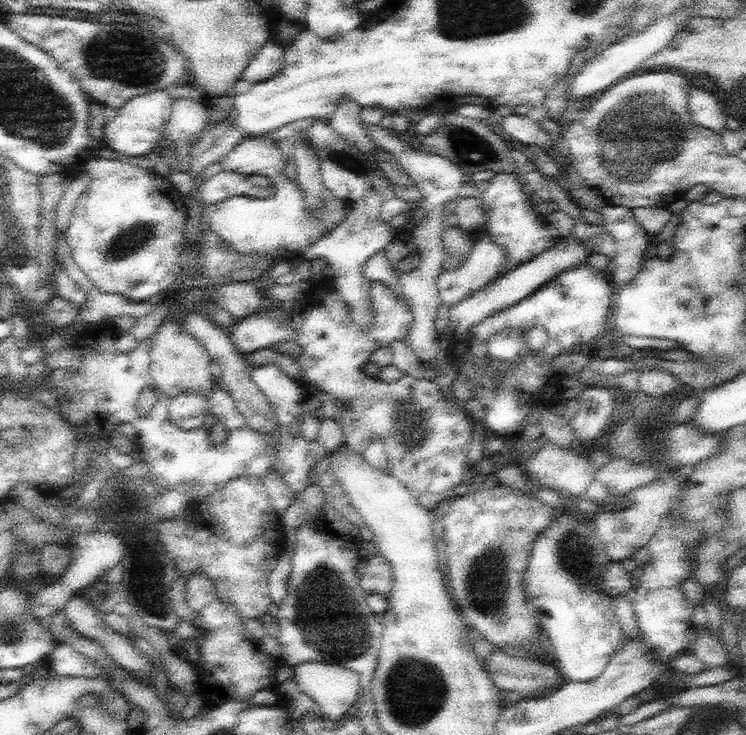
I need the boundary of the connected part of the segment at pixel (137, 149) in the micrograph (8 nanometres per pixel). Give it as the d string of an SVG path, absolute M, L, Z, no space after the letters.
M165 89L131 98L117 110L117 115L105 124L102 139L105 142L105 147L126 155L126 158L129 159L149 154L165 141L165 122L171 113L175 100L168 95Z

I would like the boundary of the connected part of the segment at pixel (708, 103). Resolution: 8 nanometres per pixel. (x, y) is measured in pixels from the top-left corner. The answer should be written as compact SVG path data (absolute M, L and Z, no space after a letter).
M706 86L691 87L688 108L696 126L712 129L717 133L721 133L727 127L723 102Z

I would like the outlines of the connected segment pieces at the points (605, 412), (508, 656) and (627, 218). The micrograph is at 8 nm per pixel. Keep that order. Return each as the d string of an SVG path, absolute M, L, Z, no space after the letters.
M610 387L586 388L582 398L578 398L581 406L578 406L580 409L570 418L570 426L574 429L577 439L581 440L583 448L586 442L597 439L609 431L612 412L619 407L614 400L614 390Z
M494 648L494 652L483 662L485 671L502 694L511 691L525 694L526 699L536 699L538 696L550 695L559 690L567 680L555 664L544 664L530 657L520 658L514 652L502 652Z
M605 205L600 210L600 213L604 219L603 228L612 234L615 240L615 256L612 257L612 268L616 268L614 270L616 288L622 289L638 275L641 264L645 262L644 252L646 252L646 248L648 248L652 240L649 238L642 224L636 221L632 209L624 206Z

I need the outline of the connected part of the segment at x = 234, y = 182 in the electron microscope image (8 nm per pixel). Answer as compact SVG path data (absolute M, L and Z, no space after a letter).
M222 171L206 180L199 197L206 205L214 205L240 195L255 199L269 199L273 198L275 192L276 187L272 180L262 174L244 175Z

